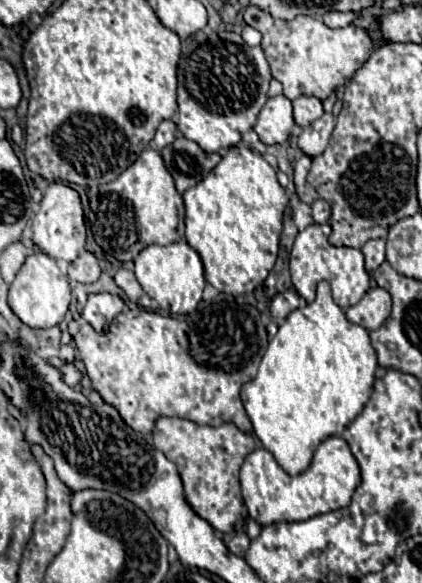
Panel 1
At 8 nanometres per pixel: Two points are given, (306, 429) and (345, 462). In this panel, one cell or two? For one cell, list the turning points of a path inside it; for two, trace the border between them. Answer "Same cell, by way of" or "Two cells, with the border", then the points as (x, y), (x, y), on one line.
Two cells, with the border (260, 445), (273, 454), (279, 466), (287, 474), (296, 476), (304, 472), (311, 465), (315, 450), (317, 450), (323, 440), (331, 436), (342, 436)

